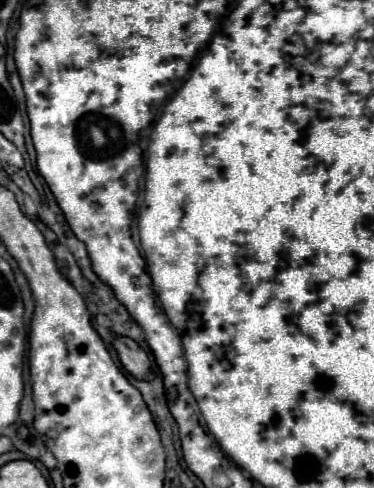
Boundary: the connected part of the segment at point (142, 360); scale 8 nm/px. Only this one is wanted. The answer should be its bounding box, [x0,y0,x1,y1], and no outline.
[114,338,154,380]

